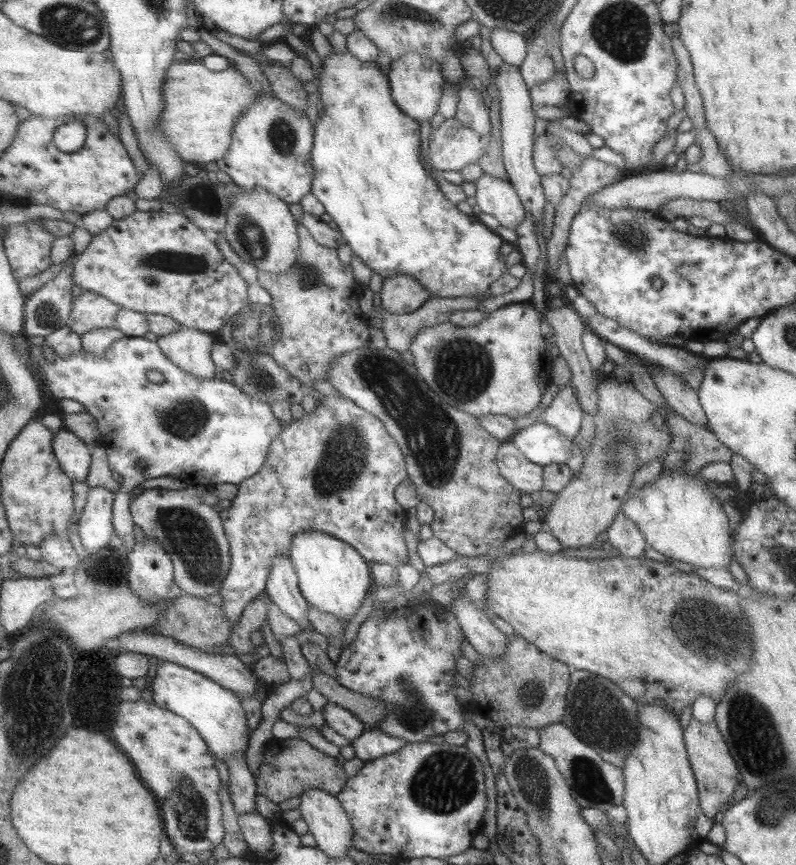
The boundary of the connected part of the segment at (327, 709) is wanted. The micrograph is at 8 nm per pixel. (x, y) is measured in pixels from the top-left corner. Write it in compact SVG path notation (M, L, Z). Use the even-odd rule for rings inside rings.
M327 701L320 711L324 723L348 741L357 738L367 728L350 710L334 702Z

